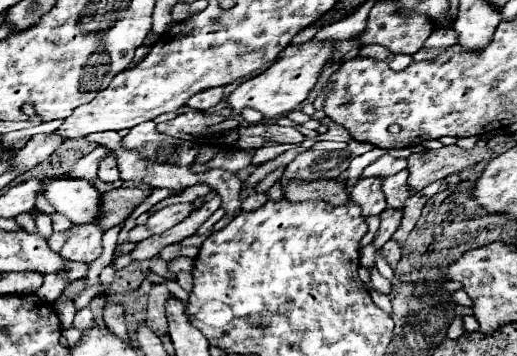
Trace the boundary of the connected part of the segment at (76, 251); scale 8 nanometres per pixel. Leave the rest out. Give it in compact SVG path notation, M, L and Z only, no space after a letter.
M78 225L60 253L70 261L92 263L102 253L102 237L98 237L98 227Z

